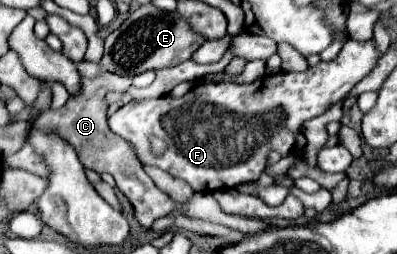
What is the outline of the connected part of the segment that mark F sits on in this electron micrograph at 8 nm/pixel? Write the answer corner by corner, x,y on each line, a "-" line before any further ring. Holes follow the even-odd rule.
349,38
333,62
319,62
309,66
307,72
273,74
251,84
197,84
181,98
161,96
141,100
139,104
125,104
109,118
109,128
133,146
143,164
157,166
185,180
195,192
237,188
261,176
269,150
279,150
281,156
287,156
295,148
295,132
299,132
301,124
345,100
377,66
381,56
375,40
357,42
-
151,134
167,142
165,154
151,154

